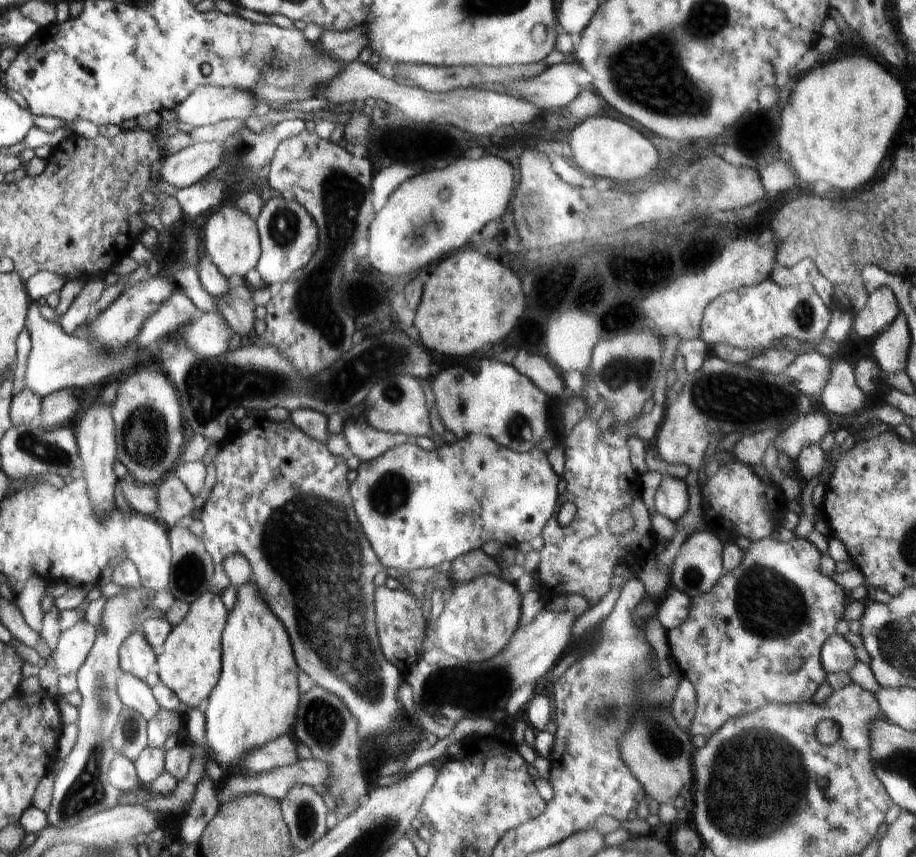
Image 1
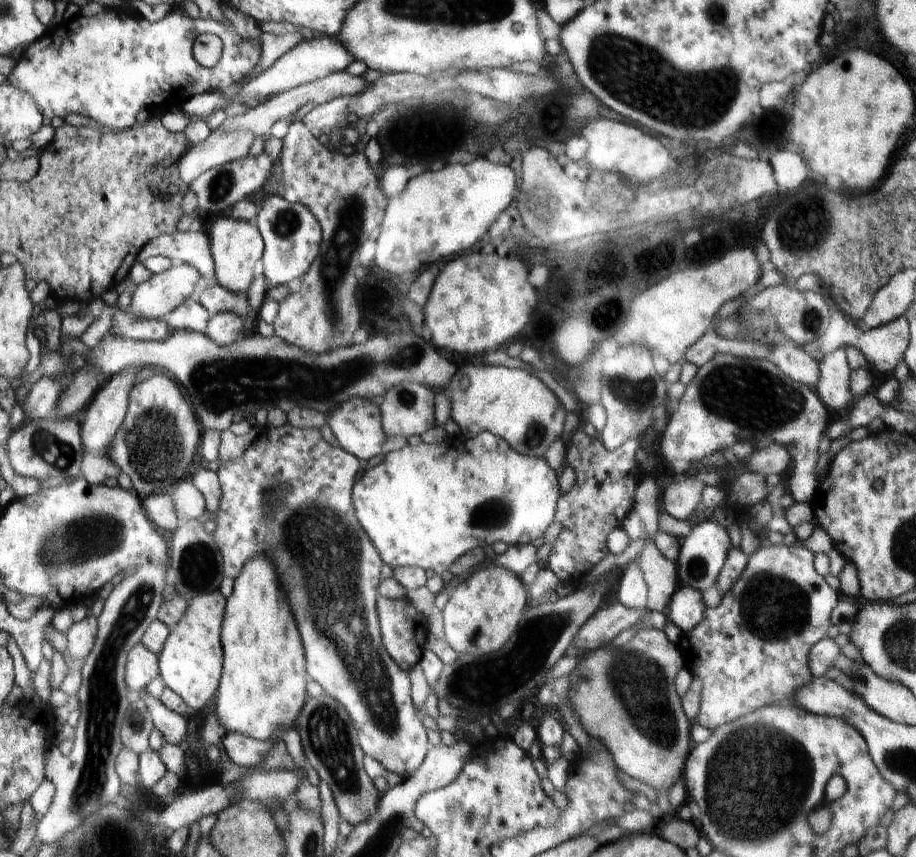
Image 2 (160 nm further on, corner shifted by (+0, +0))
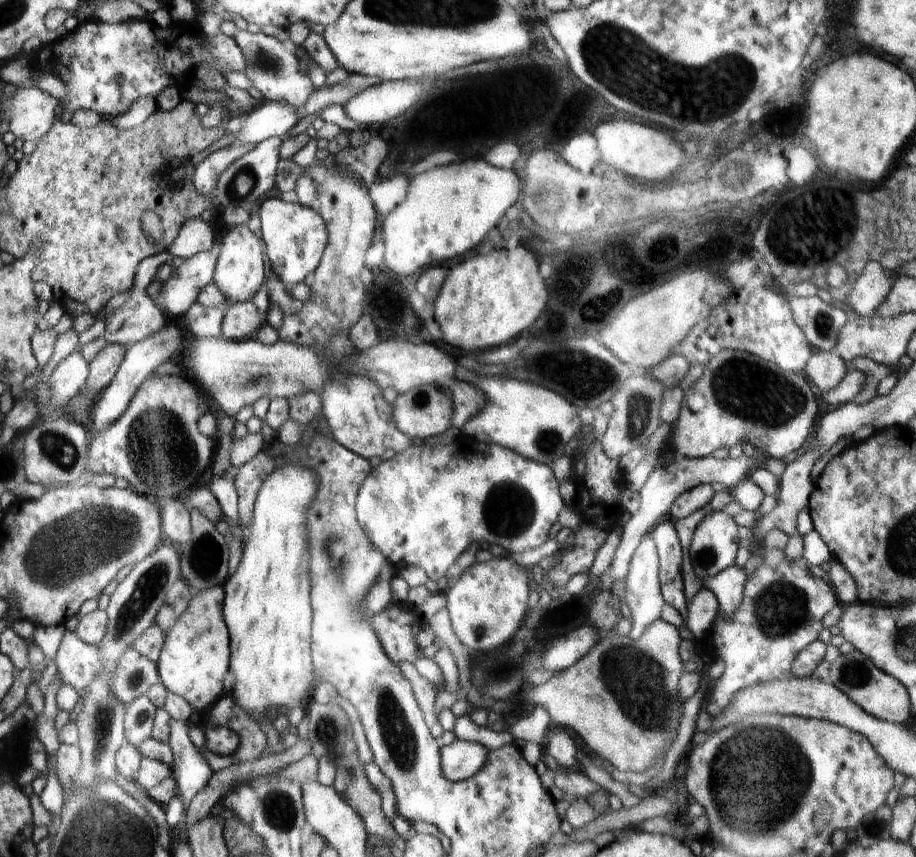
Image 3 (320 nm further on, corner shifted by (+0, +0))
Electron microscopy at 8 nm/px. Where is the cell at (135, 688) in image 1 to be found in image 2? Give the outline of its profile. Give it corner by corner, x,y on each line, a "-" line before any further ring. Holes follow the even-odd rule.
146,690
133,697
142,699
147,704
154,726
164,735
166,743
177,745
178,742
182,742
186,738
188,726
183,716
168,710
161,700
149,696

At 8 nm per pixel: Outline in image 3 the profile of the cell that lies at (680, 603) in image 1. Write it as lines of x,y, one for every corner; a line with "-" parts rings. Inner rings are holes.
704,585
692,600
686,601
687,620
685,627
698,639
710,631
719,612
719,604
714,594

